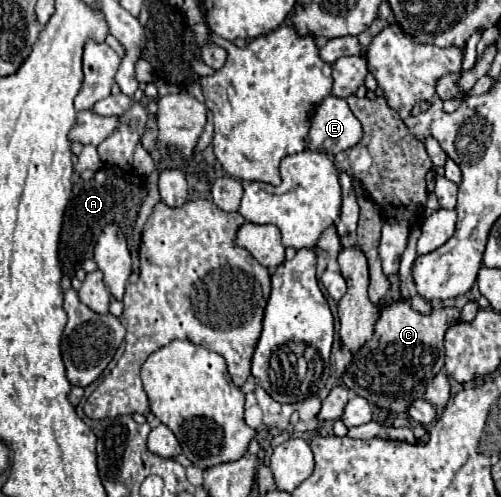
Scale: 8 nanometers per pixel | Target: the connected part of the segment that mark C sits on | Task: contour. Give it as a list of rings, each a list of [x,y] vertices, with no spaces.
[[[399,298],[387,308],[379,308],[373,338],[355,352],[351,366],[343,374],[343,382],[355,394],[389,412],[403,412],[415,398],[423,398],[425,386],[443,370],[443,340],[451,324],[459,322],[455,306],[437,306],[431,314],[421,314],[411,308],[411,302]]]

